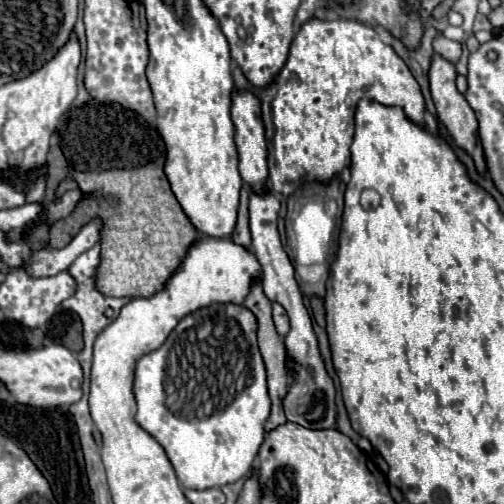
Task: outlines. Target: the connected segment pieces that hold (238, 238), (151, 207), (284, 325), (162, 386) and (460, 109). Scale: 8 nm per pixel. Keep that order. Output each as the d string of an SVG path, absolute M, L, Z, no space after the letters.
M243 184L241 188L241 204L239 204L239 220L233 232L233 240L245 248L251 246L251 232L249 232L249 216L247 216L247 198L249 198L251 188L247 184Z
M85 104L81 108L71 108L69 114L57 128L61 150L69 162L71 178L77 182L83 200L75 206L73 214L63 218L59 228L51 228L51 248L67 246L75 234L89 224L91 220L99 218L103 228L99 232L101 240L101 260L95 274L95 286L105 296L153 296L171 276L171 272L179 266L181 258L185 256L189 244L197 240L201 234L191 226L189 218L183 214L179 202L175 200L169 182L163 174L165 162L165 146L157 130L143 122L137 114L121 108L119 104Z
M273 304L273 322L275 322L275 328L279 332L279 336L285 336L289 332L289 316L285 312L285 308L281 304Z
M211 304L207 308L195 310L189 316L185 316L175 330L169 334L169 338L165 340L165 344L161 348L157 348L155 352L149 352L147 356L143 356L137 362L135 368L135 400L137 400L137 414L135 414L135 422L147 430L167 452L167 458L171 460L175 472L177 472L177 480L191 490L207 490L207 488L221 488L227 484L233 484L241 478L245 478L251 472L253 460L259 452L259 446L263 444L265 438L265 422L269 418L269 410L271 410L271 400L267 394L267 378L265 378L265 364L261 358L261 352L257 348L257 338L255 338L255 316L237 304Z
M435 54L433 62L431 62L431 70L429 70L429 84L431 84L431 96L433 96L433 102L437 108L437 116L445 124L445 128L449 130L453 142L473 158L479 176L485 176L487 168L485 168L485 160L483 160L483 148L479 142L479 134L477 134L477 118L475 118L475 112L471 110L471 106L467 104L465 96L457 92L455 76L457 76L455 66Z

